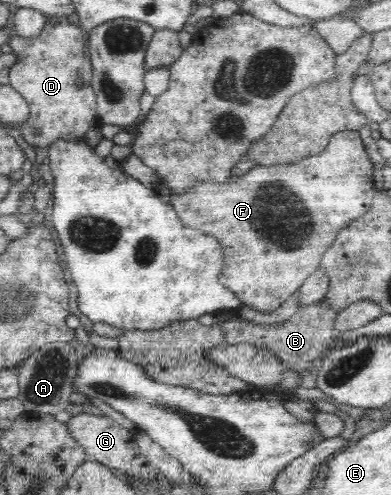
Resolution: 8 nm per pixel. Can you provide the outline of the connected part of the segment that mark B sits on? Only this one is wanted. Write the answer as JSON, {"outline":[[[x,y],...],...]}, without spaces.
{"outline":[[[321,298],[315,304],[301,307],[293,318],[278,324],[253,324],[243,320],[233,309],[215,312],[213,316],[221,315],[223,317],[223,321],[215,324],[225,331],[225,342],[228,344],[239,344],[239,342],[254,344],[276,355],[286,368],[301,372],[311,368],[312,362],[316,358],[323,357],[333,347],[334,338],[338,334],[338,331],[334,329],[337,313],[324,302],[324,298]]]}

